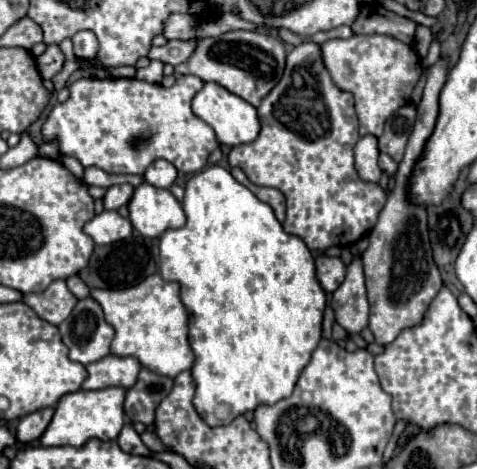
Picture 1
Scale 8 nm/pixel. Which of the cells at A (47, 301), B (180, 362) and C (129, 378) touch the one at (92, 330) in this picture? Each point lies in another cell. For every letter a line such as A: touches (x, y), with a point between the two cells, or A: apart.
A: touches (69, 314)
B: touches (105, 320)
C: touches (97, 359)

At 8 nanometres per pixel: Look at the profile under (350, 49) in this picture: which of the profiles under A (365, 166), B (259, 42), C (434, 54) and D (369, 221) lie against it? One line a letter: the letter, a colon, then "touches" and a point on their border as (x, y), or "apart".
A: touches (370, 134)
B: apart
C: touches (422, 64)
D: touches (340, 89)

